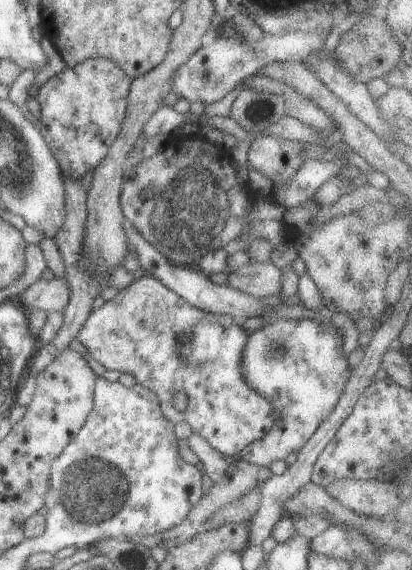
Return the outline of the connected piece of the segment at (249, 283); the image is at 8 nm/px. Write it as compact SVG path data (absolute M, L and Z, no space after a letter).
M271 262L263 265L263 263L245 263L240 266L227 265L223 270L226 275L225 285L233 287L233 289L239 289L243 293L249 293L253 297L277 297L279 295L279 289L281 289L281 274L282 271L275 267Z

